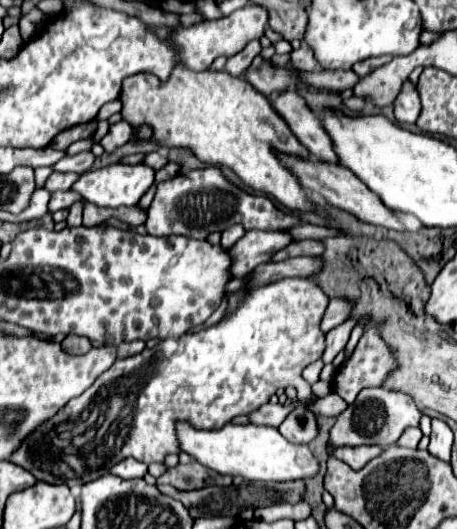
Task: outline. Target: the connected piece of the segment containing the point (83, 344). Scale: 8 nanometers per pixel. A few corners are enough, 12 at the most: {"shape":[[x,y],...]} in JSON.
{"shape":[[67,335],[61,345],[71,355],[85,355],[89,339]]}

